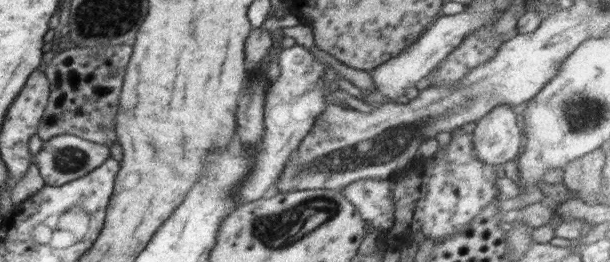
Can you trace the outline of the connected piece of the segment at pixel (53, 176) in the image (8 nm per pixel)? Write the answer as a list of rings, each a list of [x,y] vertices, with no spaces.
[[[62,134],[47,140],[35,158],[45,186],[65,185],[79,177],[86,176],[110,158],[110,147],[89,142],[74,134]]]

